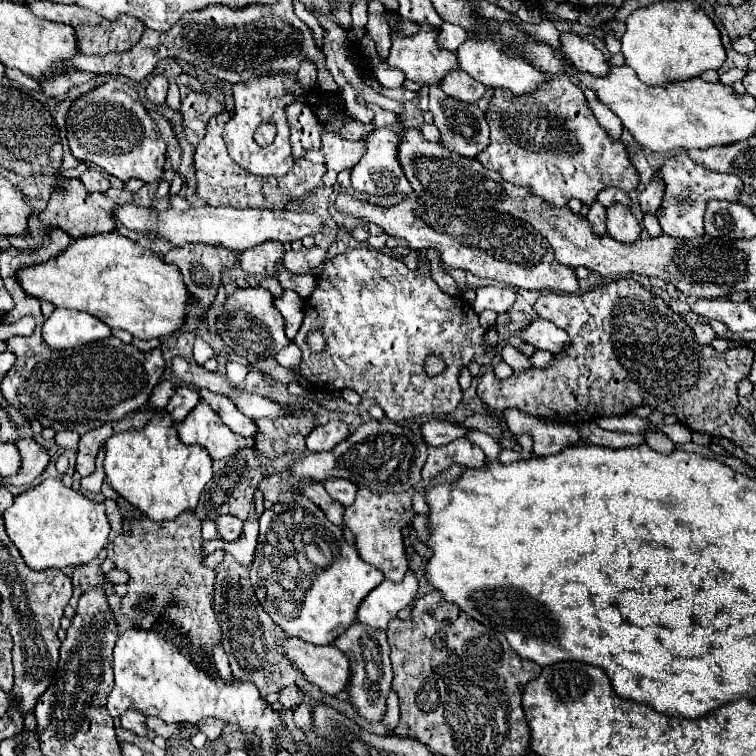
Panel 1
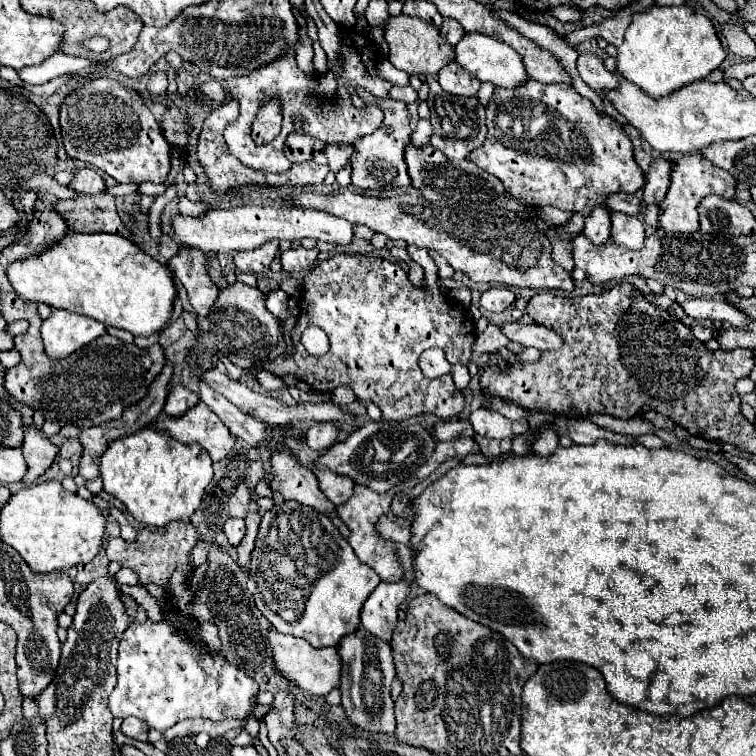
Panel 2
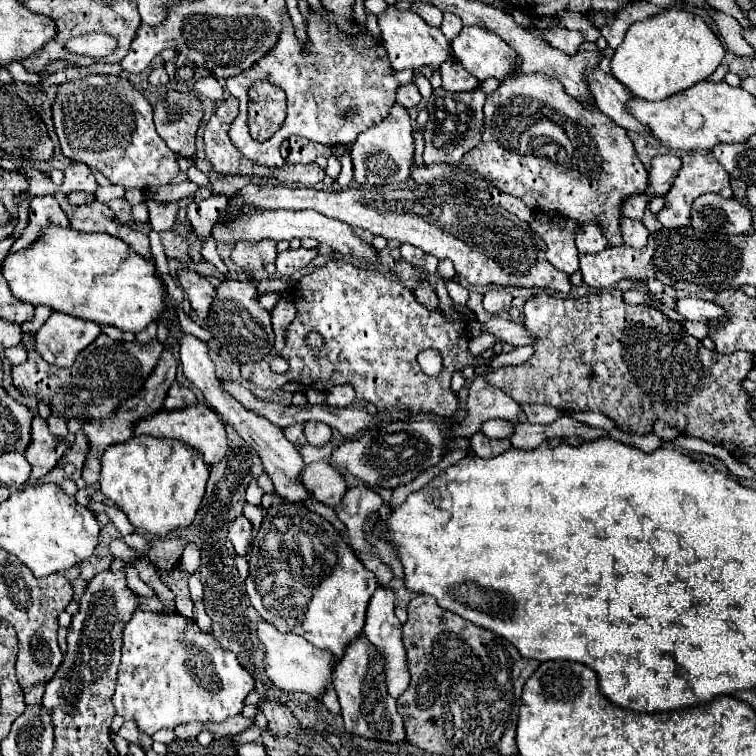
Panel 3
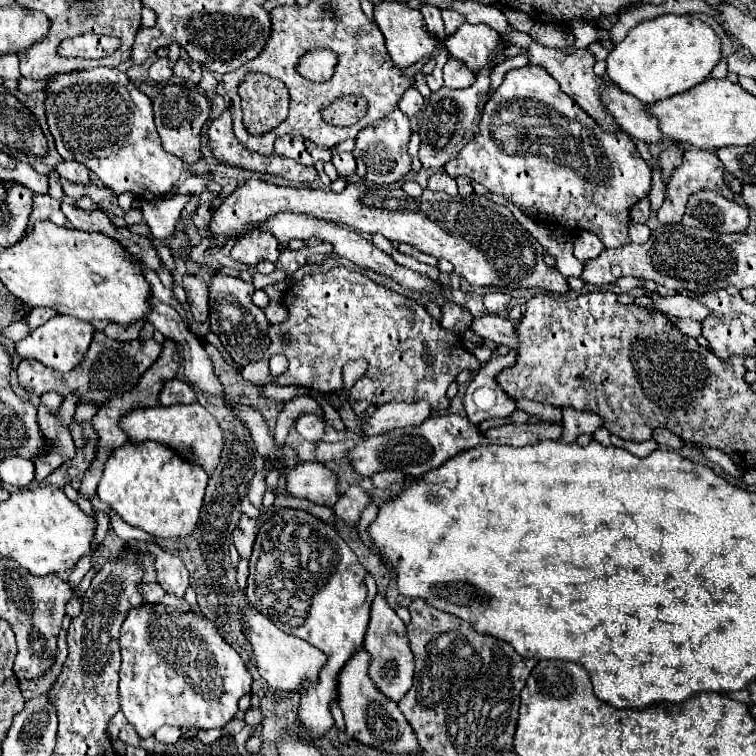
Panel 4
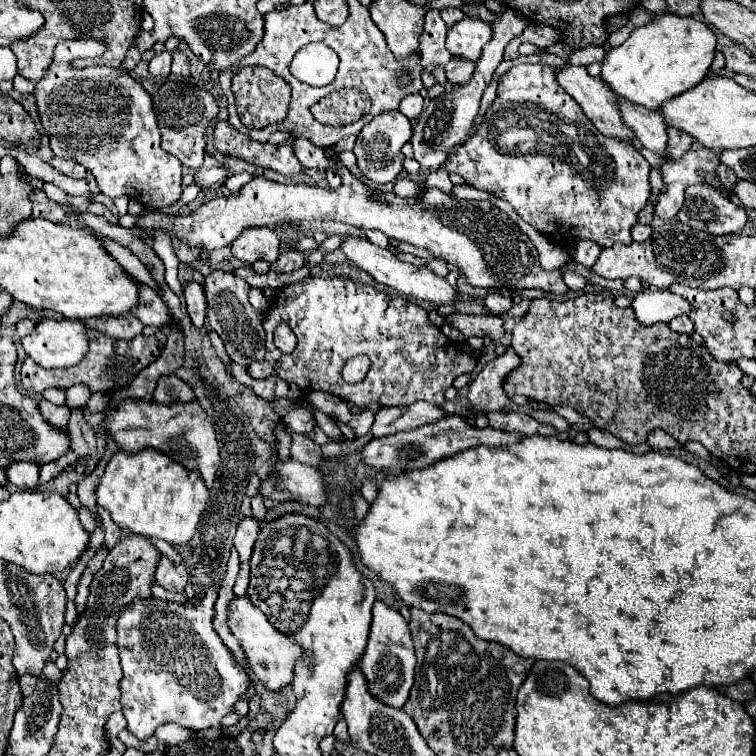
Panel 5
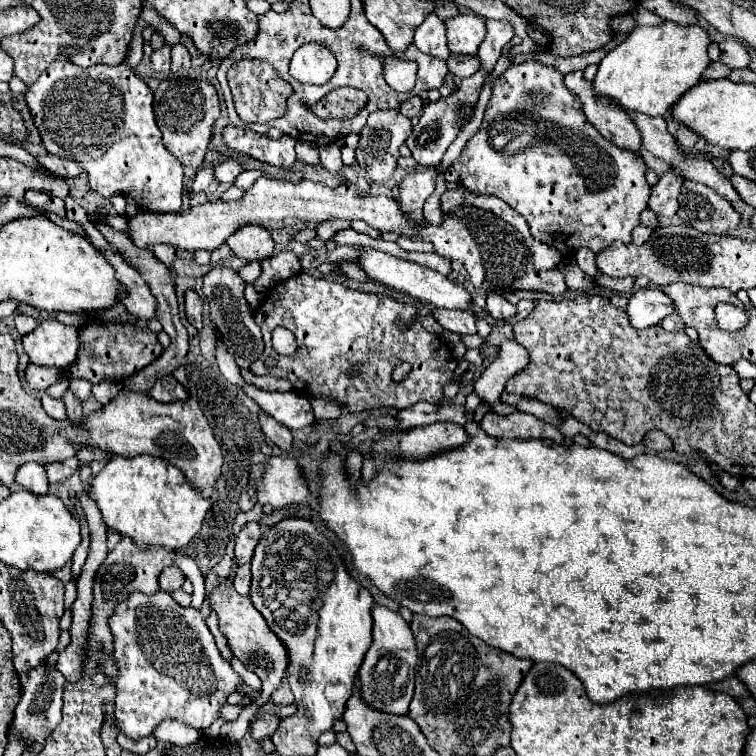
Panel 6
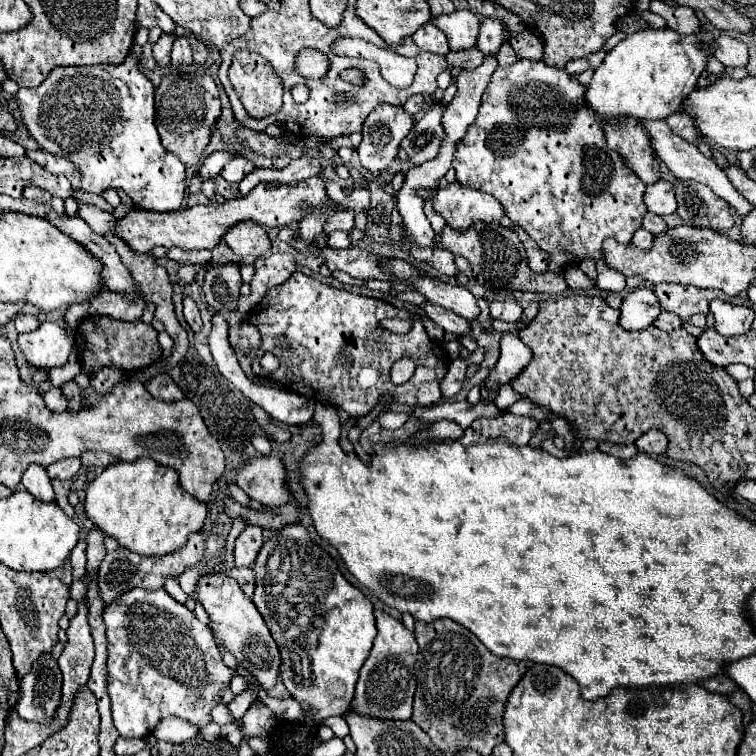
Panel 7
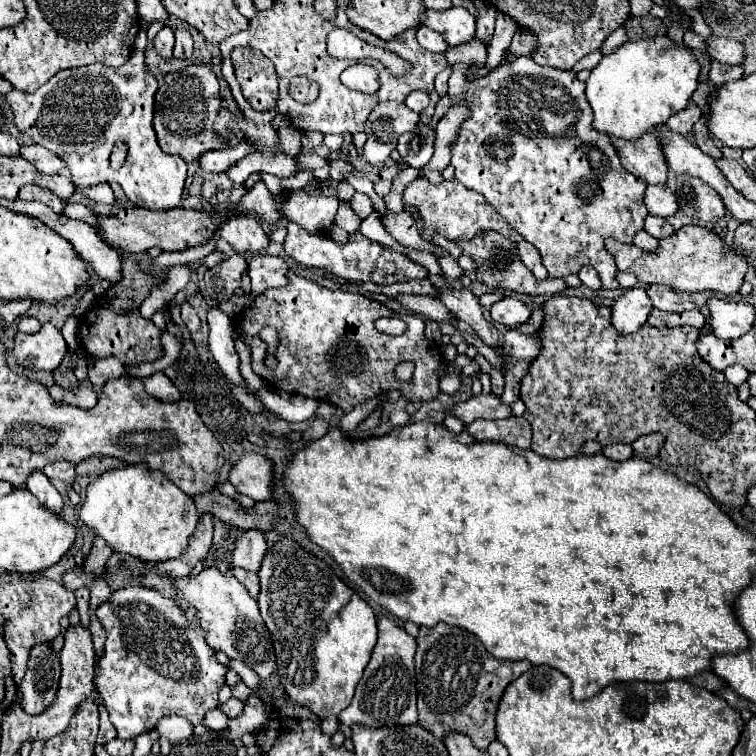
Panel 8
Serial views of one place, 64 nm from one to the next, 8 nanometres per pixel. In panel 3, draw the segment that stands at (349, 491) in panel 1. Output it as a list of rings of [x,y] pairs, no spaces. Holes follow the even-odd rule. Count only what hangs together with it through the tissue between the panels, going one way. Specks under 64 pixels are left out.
[[[314,462],[302,472],[304,486],[314,494],[314,498],[326,506],[336,506],[344,498],[348,484],[344,476],[334,470],[328,462]]]

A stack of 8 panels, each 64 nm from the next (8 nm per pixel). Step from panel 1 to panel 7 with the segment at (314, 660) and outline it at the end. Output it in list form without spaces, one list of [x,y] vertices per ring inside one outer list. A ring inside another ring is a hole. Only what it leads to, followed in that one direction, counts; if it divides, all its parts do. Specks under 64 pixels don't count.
[[[226,572],[204,574],[200,576],[192,598],[200,600],[208,612],[216,640],[220,640],[236,656],[236,660],[258,678],[264,690],[270,690],[276,684],[280,672],[280,650],[276,648],[276,642],[266,622],[262,620],[262,614],[256,610],[254,602],[242,594],[236,580]],[[232,722],[228,726],[222,726],[222,738],[226,738],[226,740],[230,740],[230,742],[236,744],[236,742],[242,740],[242,730],[238,728],[236,722]]]

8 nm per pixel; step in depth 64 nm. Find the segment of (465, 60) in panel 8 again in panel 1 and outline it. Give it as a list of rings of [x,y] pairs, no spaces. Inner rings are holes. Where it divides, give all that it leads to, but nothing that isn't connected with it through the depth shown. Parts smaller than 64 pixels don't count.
[[[454,70],[450,72],[440,88],[454,100],[460,100],[460,102],[466,102],[466,104],[476,104],[484,92],[486,92],[486,86],[480,84],[478,80],[472,80],[472,76],[468,76],[464,70]]]

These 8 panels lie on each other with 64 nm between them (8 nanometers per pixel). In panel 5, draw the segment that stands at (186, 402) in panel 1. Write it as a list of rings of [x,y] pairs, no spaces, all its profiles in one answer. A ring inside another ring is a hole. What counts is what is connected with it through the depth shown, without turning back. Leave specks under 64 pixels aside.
[[[172,374],[158,380],[158,386],[154,390],[154,400],[160,404],[172,404],[172,402],[192,402],[196,400],[196,396],[188,384],[184,384],[180,378]]]

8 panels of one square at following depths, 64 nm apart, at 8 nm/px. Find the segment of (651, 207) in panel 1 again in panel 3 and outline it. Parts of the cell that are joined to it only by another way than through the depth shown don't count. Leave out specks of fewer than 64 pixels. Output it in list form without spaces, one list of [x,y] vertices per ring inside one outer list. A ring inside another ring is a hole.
[[[658,154],[652,158],[652,166],[648,170],[648,190],[646,196],[666,196],[676,172],[680,170],[680,156],[678,154]]]

